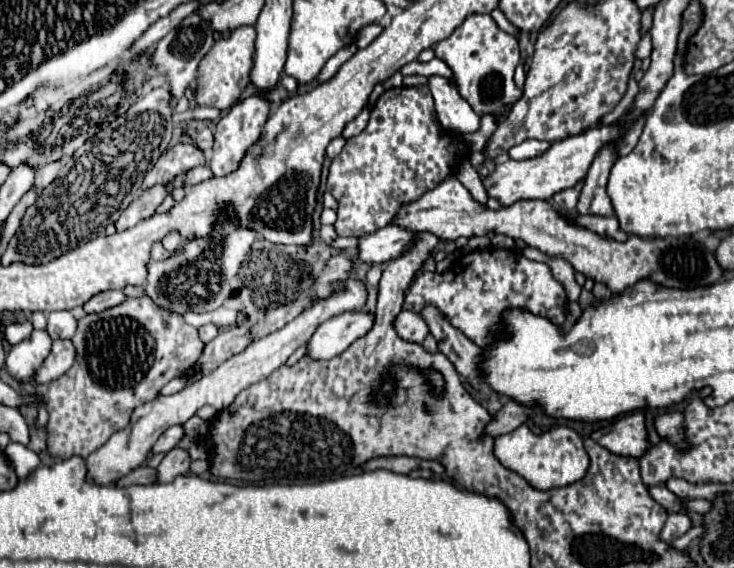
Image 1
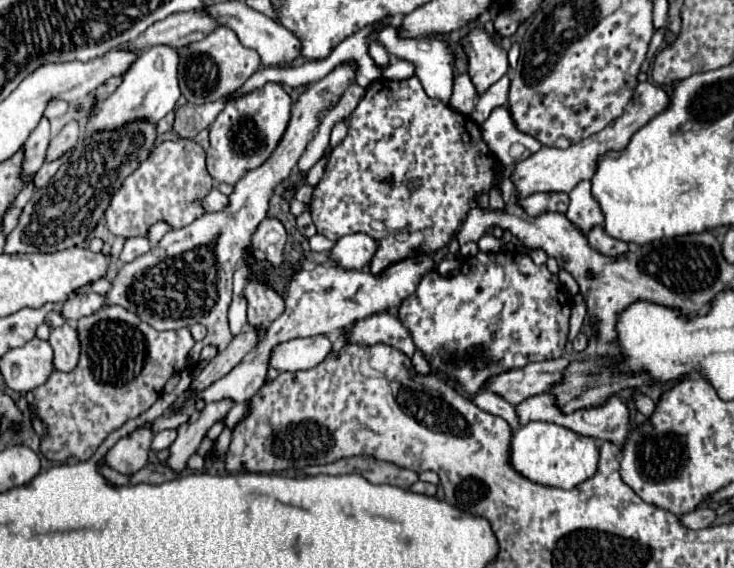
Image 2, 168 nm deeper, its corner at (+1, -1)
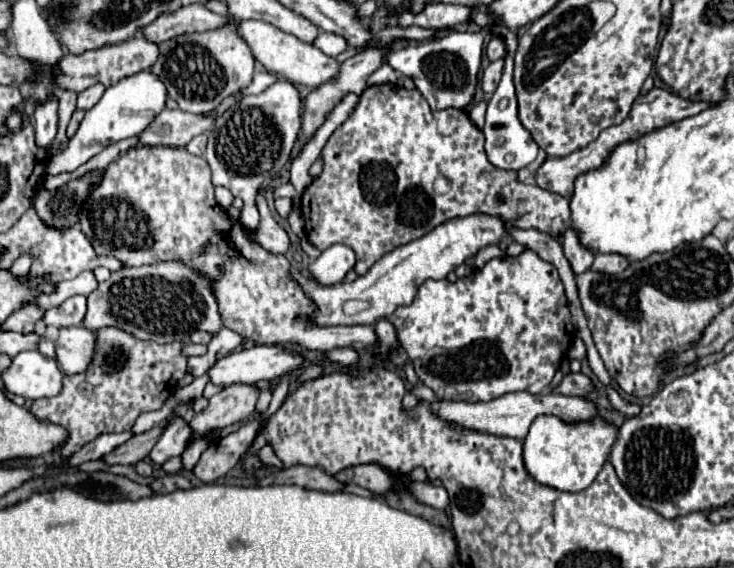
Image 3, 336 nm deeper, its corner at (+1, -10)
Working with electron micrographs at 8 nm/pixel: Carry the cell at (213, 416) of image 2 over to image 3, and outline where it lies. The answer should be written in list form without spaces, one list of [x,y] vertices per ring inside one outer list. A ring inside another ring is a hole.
[[[249,384],[225,386],[219,394],[209,400],[209,406],[199,412],[189,424],[193,428],[193,438],[205,436],[213,428],[225,428],[239,420],[247,420],[255,414],[255,404],[259,398],[259,388]]]

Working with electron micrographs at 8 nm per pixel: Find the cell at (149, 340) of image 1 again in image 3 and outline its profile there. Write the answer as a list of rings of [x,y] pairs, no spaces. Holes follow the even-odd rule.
[[[101,328],[97,332],[97,350],[89,368],[75,376],[63,378],[61,394],[35,400],[31,412],[69,430],[69,438],[61,448],[63,456],[71,456],[83,444],[105,432],[131,430],[135,418],[145,410],[159,410],[187,372],[187,358],[181,356],[183,342],[157,344],[143,342],[119,328]]]

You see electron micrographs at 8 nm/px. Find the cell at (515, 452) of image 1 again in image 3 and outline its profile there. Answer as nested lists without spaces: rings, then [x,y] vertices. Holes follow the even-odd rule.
[[[539,416],[531,424],[529,434],[523,440],[525,468],[537,482],[545,486],[563,492],[581,492],[597,478],[599,470],[611,454],[615,440],[617,426],[601,416],[583,422],[563,422],[557,416]]]

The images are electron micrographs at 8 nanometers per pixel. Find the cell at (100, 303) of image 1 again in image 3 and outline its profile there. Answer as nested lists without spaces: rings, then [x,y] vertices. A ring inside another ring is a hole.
[[[71,296],[67,298],[61,306],[49,308],[43,314],[43,322],[47,326],[57,326],[57,328],[67,328],[67,326],[81,326],[81,320],[85,316],[85,296]]]

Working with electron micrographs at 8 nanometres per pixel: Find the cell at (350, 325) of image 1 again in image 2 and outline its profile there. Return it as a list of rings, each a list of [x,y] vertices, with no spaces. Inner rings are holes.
[[[327,335],[299,337],[285,341],[273,349],[271,365],[277,371],[305,371],[325,361],[333,345]]]

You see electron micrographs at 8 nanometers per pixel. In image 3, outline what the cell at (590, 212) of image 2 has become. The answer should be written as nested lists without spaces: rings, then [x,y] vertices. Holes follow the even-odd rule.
[[[571,228],[563,234],[563,250],[565,250],[565,258],[569,260],[575,274],[583,274],[583,272],[587,272],[591,268],[593,252],[579,244],[577,234]]]

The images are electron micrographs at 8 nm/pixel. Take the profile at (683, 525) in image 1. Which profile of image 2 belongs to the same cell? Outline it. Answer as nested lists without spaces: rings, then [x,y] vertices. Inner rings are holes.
[[[701,505],[695,511],[681,515],[679,519],[681,519],[681,525],[687,529],[705,529],[715,521],[715,511],[709,509],[707,505]]]

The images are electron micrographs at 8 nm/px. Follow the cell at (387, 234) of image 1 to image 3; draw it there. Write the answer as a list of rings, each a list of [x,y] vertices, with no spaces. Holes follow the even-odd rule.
[[[333,244],[309,264],[309,276],[321,286],[333,286],[339,284],[353,266],[355,266],[353,250],[345,244]]]

